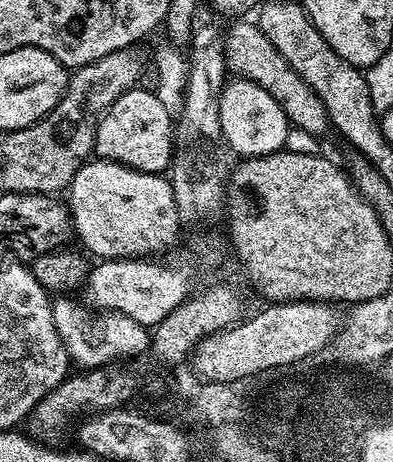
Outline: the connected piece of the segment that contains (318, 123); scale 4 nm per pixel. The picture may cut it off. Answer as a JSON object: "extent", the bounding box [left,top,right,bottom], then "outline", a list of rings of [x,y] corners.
{"extent":[222,19,328,135],"outline":[[[251,19],[236,20],[232,24],[235,26],[222,38],[226,68],[232,69],[235,72],[232,74],[236,78],[252,81],[257,83],[257,87],[269,91],[269,95],[273,95],[273,99],[277,99],[277,103],[285,111],[288,122],[294,128],[304,129],[316,135],[328,132],[327,112],[321,99],[317,99],[317,95],[309,87],[309,83],[305,83],[305,79],[301,79],[301,75],[297,75],[297,71],[293,71],[293,67],[283,58],[281,51],[277,51],[277,47],[273,47],[269,38],[259,30],[258,24],[254,20],[249,20]]]}

